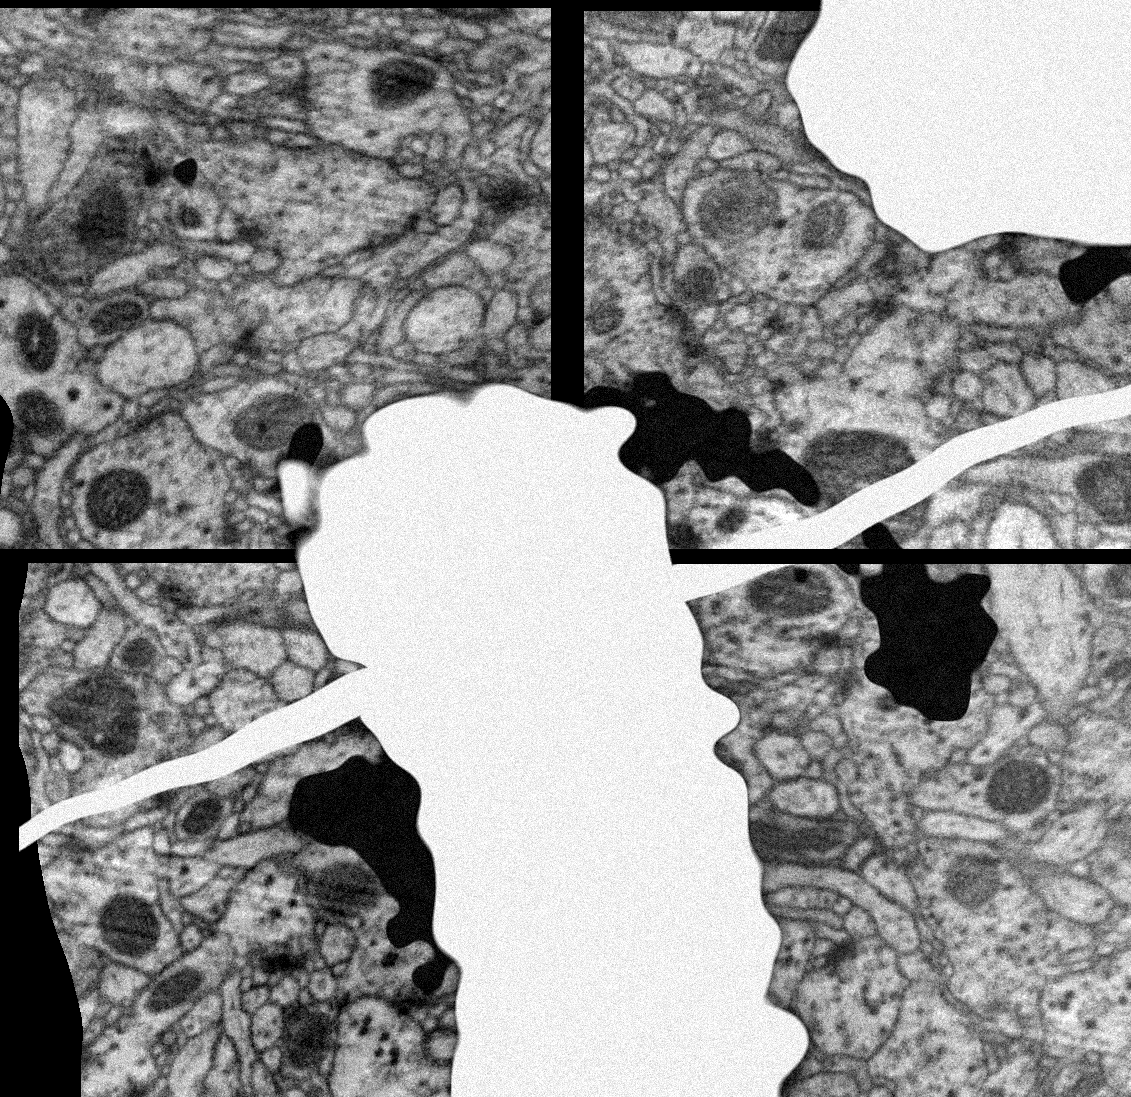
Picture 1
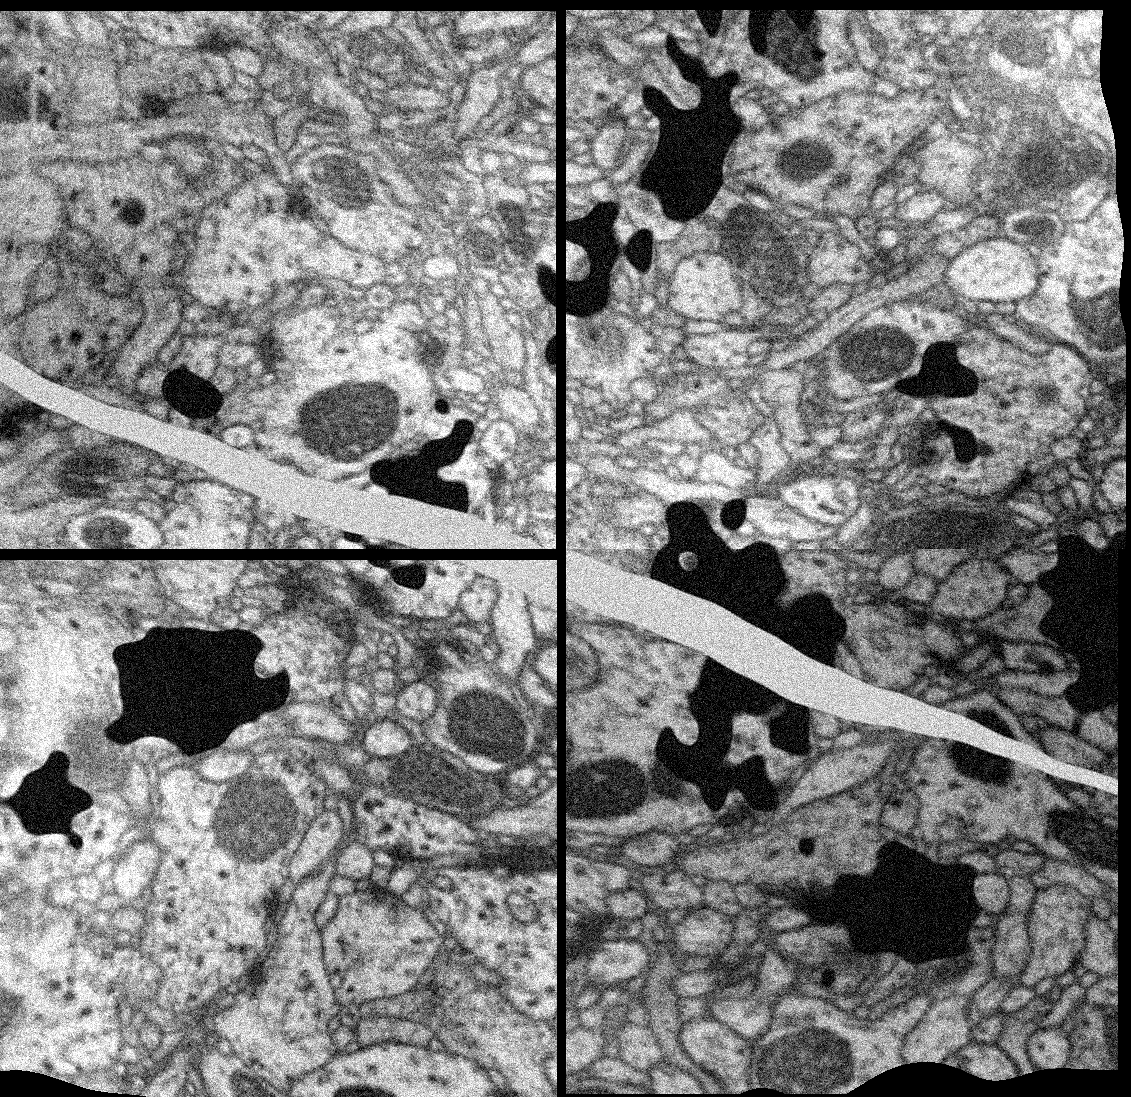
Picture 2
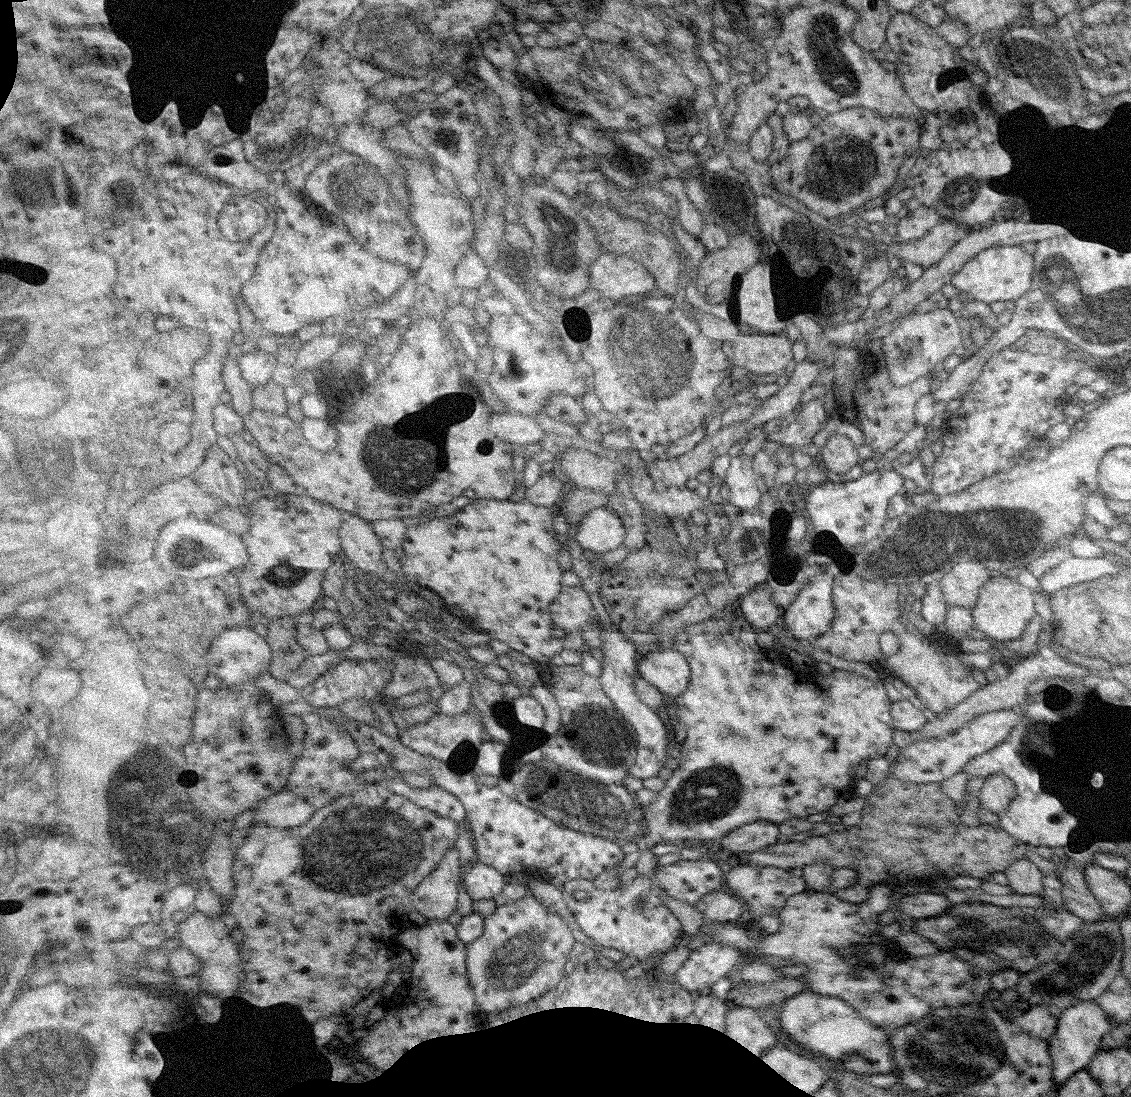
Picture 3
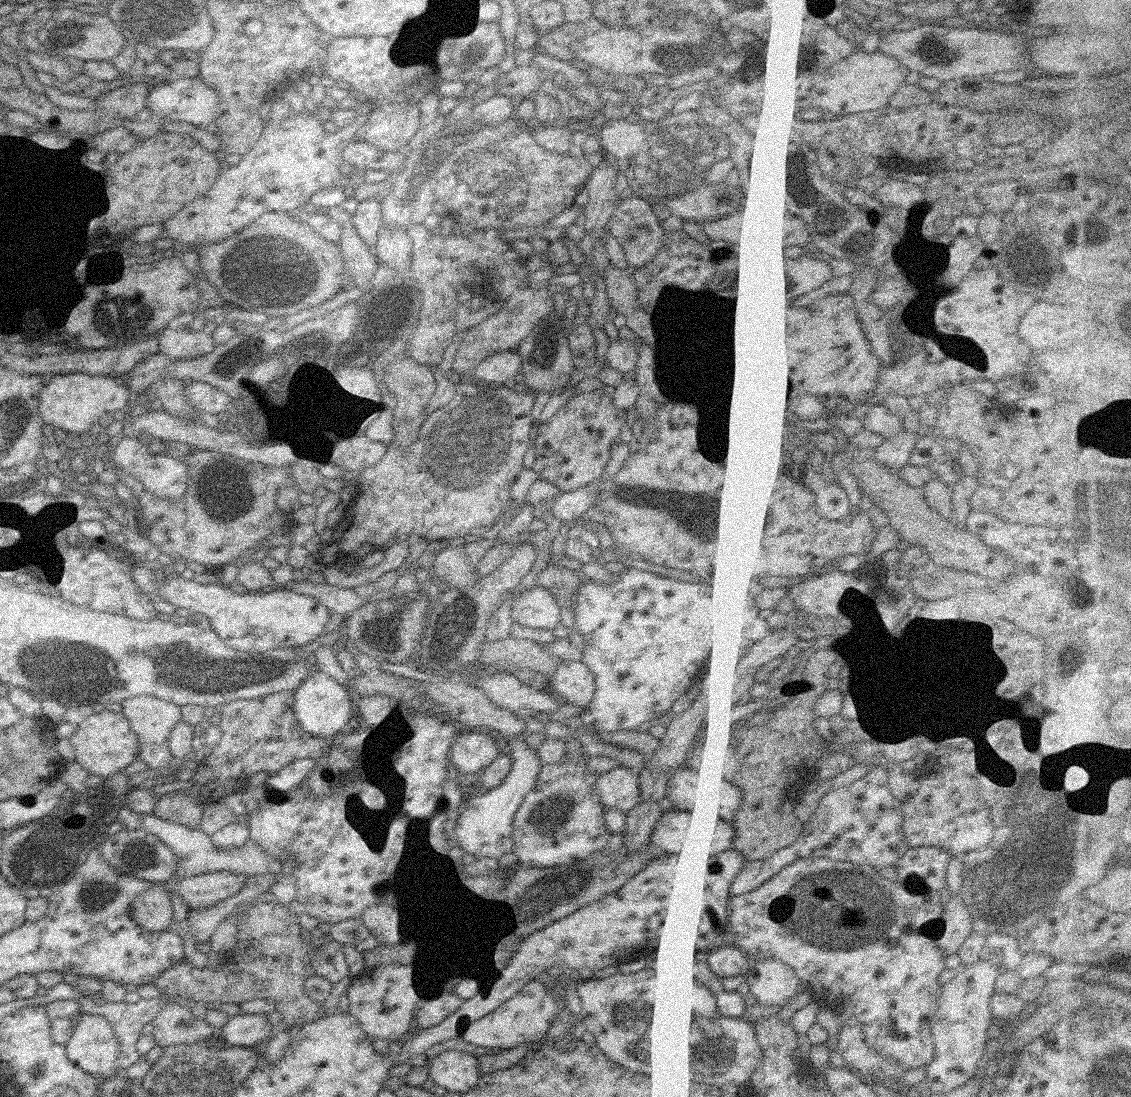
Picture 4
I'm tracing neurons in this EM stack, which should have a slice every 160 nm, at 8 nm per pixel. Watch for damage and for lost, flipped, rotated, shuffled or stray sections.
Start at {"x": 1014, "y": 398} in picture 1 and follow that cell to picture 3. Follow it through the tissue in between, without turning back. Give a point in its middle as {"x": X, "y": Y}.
{"x": 258, "y": 369}

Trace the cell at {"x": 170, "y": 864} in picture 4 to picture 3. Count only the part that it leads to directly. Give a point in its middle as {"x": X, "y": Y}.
{"x": 926, "y": 762}

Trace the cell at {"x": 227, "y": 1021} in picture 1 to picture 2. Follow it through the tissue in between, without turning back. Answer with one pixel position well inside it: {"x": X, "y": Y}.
{"x": 1012, "y": 954}

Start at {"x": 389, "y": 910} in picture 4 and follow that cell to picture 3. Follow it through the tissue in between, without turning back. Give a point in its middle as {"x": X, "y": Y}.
{"x": 757, "y": 836}

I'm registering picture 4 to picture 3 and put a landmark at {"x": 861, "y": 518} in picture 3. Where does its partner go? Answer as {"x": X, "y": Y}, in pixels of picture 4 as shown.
{"x": 242, "y": 632}

